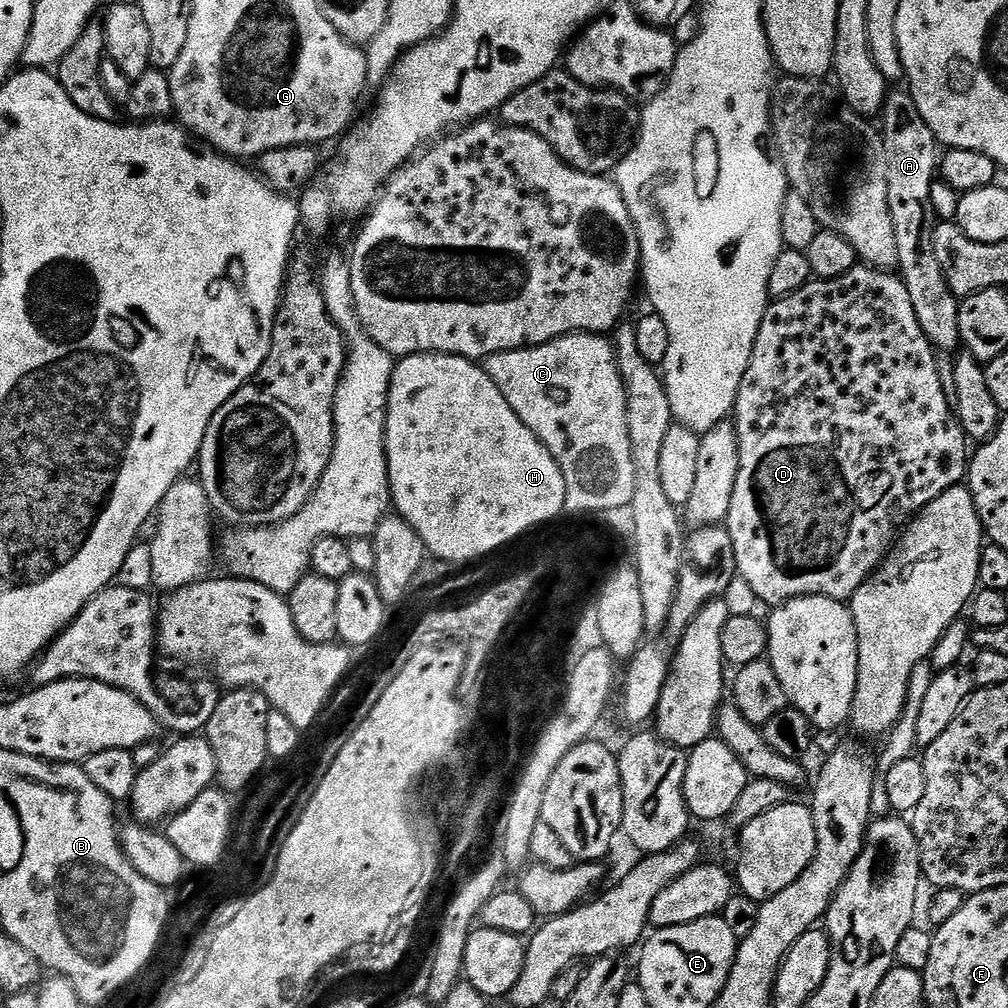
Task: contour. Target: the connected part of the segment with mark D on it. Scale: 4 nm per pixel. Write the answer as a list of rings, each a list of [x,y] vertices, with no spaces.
[[[857,266],[851,268],[842,278],[830,278],[829,280],[809,280],[802,290],[794,290],[794,294],[773,299],[769,303],[766,314],[762,318],[762,326],[758,326],[758,338],[754,338],[754,350],[750,354],[750,366],[746,366],[746,374],[742,374],[742,386],[738,386],[738,398],[734,409],[734,423],[738,442],[740,443],[740,469],[738,470],[738,482],[734,482],[734,498],[730,498],[730,510],[726,521],[727,532],[733,542],[734,558],[736,559],[736,571],[739,579],[744,579],[748,583],[748,588],[760,600],[765,600],[768,606],[784,604],[788,600],[793,600],[799,596],[825,596],[845,602],[851,601],[852,595],[862,586],[868,577],[876,571],[884,562],[885,556],[892,550],[893,544],[898,539],[898,533],[911,521],[916,513],[921,512],[934,498],[938,498],[946,490],[957,487],[968,475],[968,462],[970,459],[970,441],[964,435],[953,405],[950,403],[950,396],[944,393],[946,380],[940,377],[940,368],[936,365],[938,353],[932,347],[932,343],[922,334],[922,326],[918,326],[918,314],[914,314],[914,306],[910,302],[910,293],[907,292],[903,280],[895,271],[882,268],[870,268],[867,266]]]

